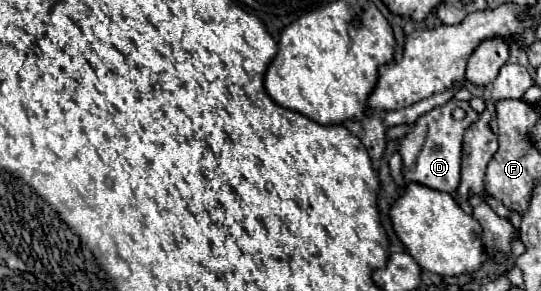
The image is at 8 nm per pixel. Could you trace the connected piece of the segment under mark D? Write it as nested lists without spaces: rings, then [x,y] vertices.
[[[450,100],[444,106],[438,106],[424,114],[428,122],[428,136],[424,142],[424,148],[418,156],[418,162],[414,168],[404,170],[404,176],[408,182],[418,182],[422,186],[428,186],[432,190],[454,194],[460,184],[460,158],[462,158],[462,136],[466,128],[478,120],[478,112],[470,108],[468,102]]]

